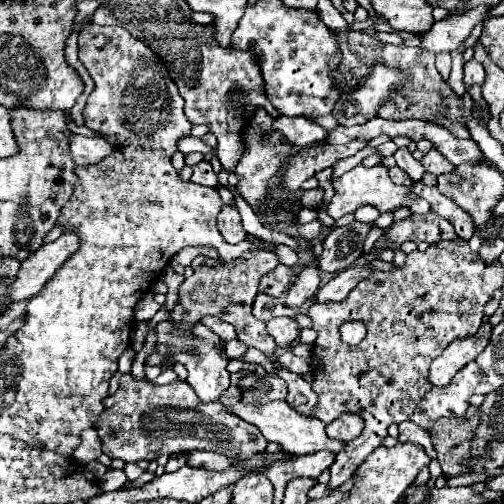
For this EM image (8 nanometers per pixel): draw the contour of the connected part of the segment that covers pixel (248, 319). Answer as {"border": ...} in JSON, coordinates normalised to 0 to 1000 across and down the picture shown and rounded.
{"border":[[[496,496],[452,524],[433,524],[405,508],[385,512],[377,524],[385,536],[381,548],[369,552],[353,571],[357,587],[353,599],[365,615],[365,635],[357,643],[345,639],[345,655],[337,659],[341,679],[329,679],[329,687],[353,687],[353,694],[377,694],[377,671],[389,671],[381,663],[381,651],[397,643],[405,627],[433,627],[437,635],[468,651],[468,667],[476,679],[512,690],[524,702],[540,702],[548,694],[548,683],[528,663],[528,643],[500,627],[500,595],[508,591],[508,560],[524,544],[532,544],[548,524],[552,524],[548,504],[536,496]]]}

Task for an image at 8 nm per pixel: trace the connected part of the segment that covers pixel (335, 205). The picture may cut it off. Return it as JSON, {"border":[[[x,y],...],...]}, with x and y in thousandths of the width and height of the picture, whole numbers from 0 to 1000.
{"border":[[[710,325],[706,333],[698,333],[694,341],[679,345],[675,353],[667,353],[659,361],[663,369],[663,393],[655,397],[655,405],[647,409],[647,425],[659,429],[663,437],[679,433],[683,425],[702,425],[710,413],[718,409],[742,409],[754,417],[754,425],[762,421],[782,421],[786,413],[798,413],[798,409],[813,409],[817,401],[825,401],[833,389],[817,377],[817,373],[806,373],[806,369],[786,369],[774,349],[770,349],[770,333],[758,329],[758,325],[746,325],[738,333],[726,333],[718,325]]]}

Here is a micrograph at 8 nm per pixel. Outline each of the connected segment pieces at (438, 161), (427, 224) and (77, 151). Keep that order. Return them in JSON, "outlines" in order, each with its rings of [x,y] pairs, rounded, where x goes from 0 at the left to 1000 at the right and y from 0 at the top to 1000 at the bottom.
{"outlines":[[[[853,298],[841,313],[837,313],[837,329],[845,333],[845,341],[861,345],[861,349],[873,349],[873,345],[889,345],[893,337],[901,337],[905,329],[885,321],[885,313],[877,306],[869,306],[869,298]]],[[[861,421],[849,425],[817,425],[817,433],[786,440],[766,468],[758,472],[762,484],[778,484],[778,488],[794,488],[806,476],[817,480],[873,480],[873,476],[901,476],[905,460],[897,456],[897,448],[889,448],[885,433],[873,433]]],[[[143,266],[139,270],[139,310],[151,329],[175,329],[198,321],[206,310],[214,310],[222,290],[206,274],[171,274]]]]}

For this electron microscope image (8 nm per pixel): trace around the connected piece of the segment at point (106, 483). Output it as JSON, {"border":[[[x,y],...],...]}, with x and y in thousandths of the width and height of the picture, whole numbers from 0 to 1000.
{"border":[[[214,929],[210,944],[202,944],[202,952],[198,952],[198,968],[206,976],[218,976],[218,972],[242,968],[250,956],[254,956],[254,948],[250,948],[246,933]]]}

